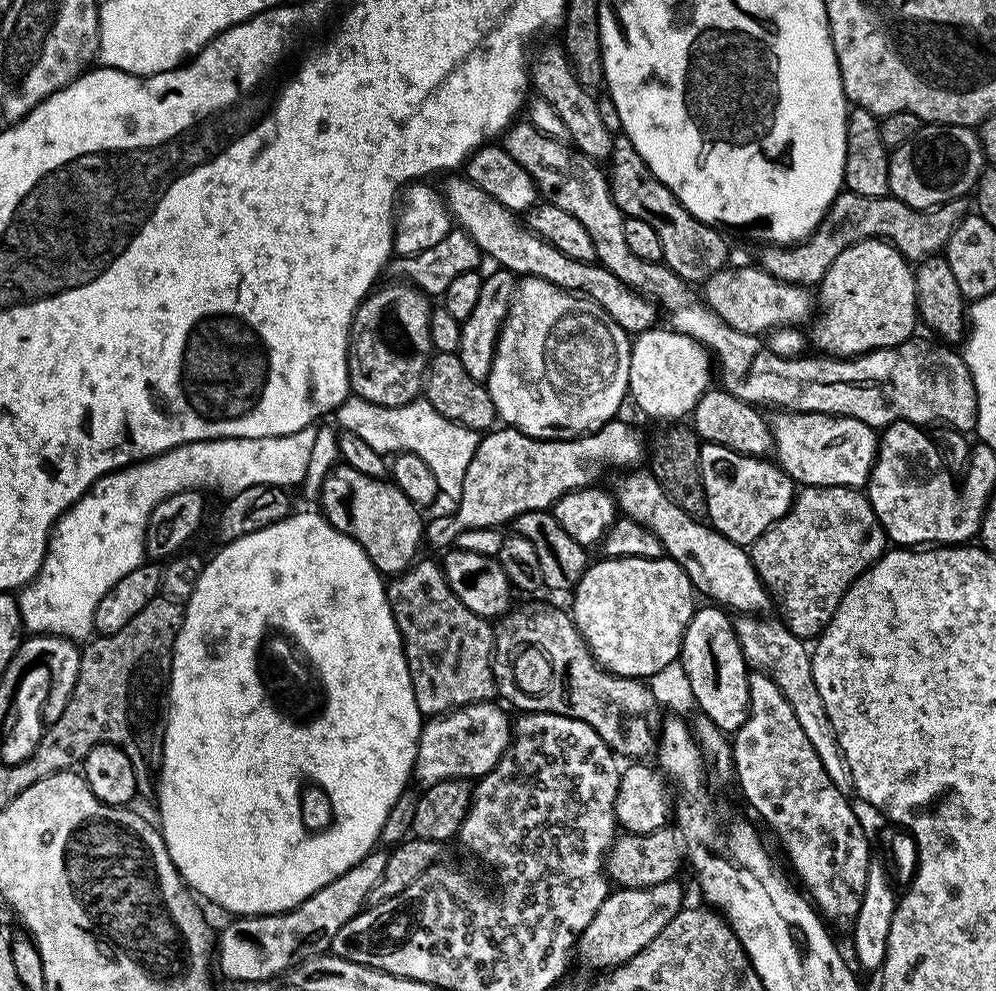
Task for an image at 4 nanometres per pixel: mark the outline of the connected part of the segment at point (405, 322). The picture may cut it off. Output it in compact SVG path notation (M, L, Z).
M388 282L385 288L377 287L365 296L352 316L352 328L348 332L348 386L353 396L361 396L366 402L378 406L402 406L421 395L428 361L434 355L430 338L430 318L433 305L429 297L412 284Z

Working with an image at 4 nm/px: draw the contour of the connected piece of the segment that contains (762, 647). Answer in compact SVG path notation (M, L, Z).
M740 614L735 617L736 637L742 646L744 660L748 663L749 669L765 672L770 682L774 682L774 686L782 690L786 702L790 702L790 710L794 710L794 718L798 718L806 738L810 738L810 746L814 746L818 762L822 762L826 774L830 774L830 782L834 782L834 786L838 786L840 792L851 793L852 775L844 761L834 726L830 726L830 714L826 714L822 694L818 694L818 686L814 686L809 645L804 645L807 643L801 637L795 636L779 619L766 619L770 618L761 618L756 614Z

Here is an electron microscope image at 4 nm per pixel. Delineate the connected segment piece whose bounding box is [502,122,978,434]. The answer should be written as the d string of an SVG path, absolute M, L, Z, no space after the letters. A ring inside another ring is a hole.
M531 122L513 123L512 127L502 137L502 147L530 174L530 178L538 189L539 195L547 203L562 206L566 214L574 214L582 226L586 226L590 238L594 238L596 260L603 264L610 274L622 278L636 292L647 296L658 305L661 313L668 312L667 323L670 328L683 335L688 335L703 344L714 357L718 369L718 380L725 392L734 394L734 398L742 398L747 404L765 406L773 404L773 409L785 412L817 412L831 416L849 416L858 418L858 422L866 422L877 430L883 430L896 420L905 420L917 426L932 426L939 422L949 428L956 428L965 434L971 433L978 418L978 402L970 370L966 366L963 355L959 351L951 352L951 347L943 343L931 344L928 340L913 338L904 340L893 348L879 348L861 356L841 358L823 354L805 354L794 358L782 358L771 352L767 343L759 335L734 330L734 326L726 326L714 310L704 303L699 295L691 292L689 281L683 280L674 270L670 270L663 262L646 262L646 258L638 258L626 246L624 237L624 213L612 200L612 185L608 183L605 169L597 161L592 160L578 149L569 146L563 140L555 140L537 130Z

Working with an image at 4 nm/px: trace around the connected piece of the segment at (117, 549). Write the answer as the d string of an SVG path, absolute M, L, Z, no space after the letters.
M309 426L294 430L294 434L271 436L270 438L222 438L221 440L199 440L166 450L162 454L142 460L116 472L107 472L92 484L92 489L78 502L74 502L60 515L48 538L48 549L40 567L40 573L24 586L19 593L20 613L25 629L33 635L64 636L77 642L87 639L93 633L93 614L98 602L130 570L145 563L144 539L146 522L150 522L150 513L154 506L170 494L185 490L209 490L221 488L224 494L241 492L249 486L278 486L285 490L303 485L306 470L309 469L310 453L313 452L316 428Z

